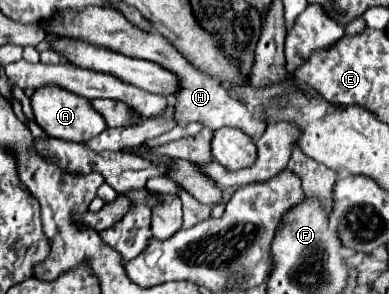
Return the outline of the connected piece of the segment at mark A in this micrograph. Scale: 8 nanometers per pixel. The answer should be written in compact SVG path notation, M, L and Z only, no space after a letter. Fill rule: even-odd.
M45 84L37 88L35 94L31 96L31 104L33 104L35 122L43 128L47 136L53 136L53 138L71 140L71 142L87 142L107 128L103 116L91 106L87 98L71 94L65 88L59 88L57 84Z

